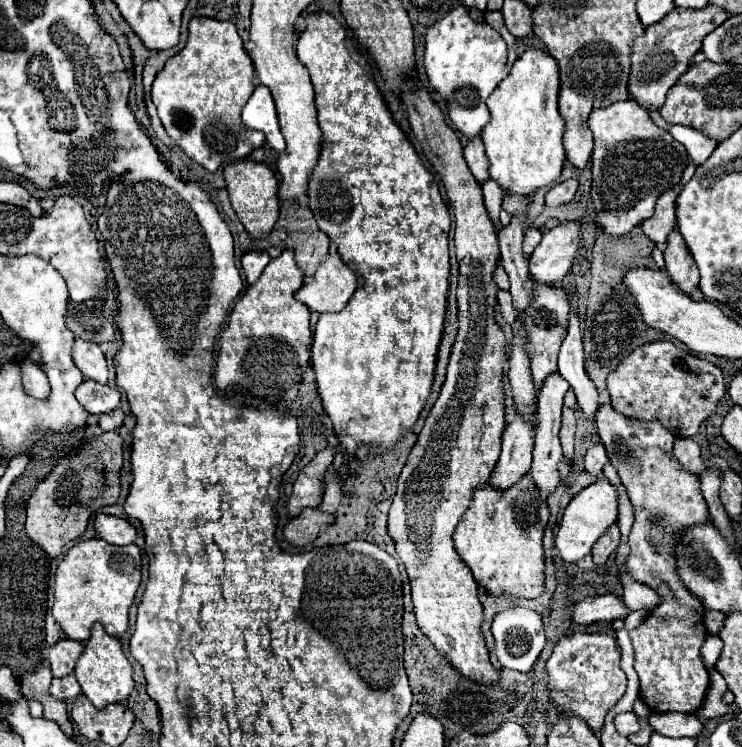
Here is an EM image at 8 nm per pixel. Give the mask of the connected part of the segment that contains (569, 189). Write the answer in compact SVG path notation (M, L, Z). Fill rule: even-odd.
M568 179L562 183L556 183L548 193L546 193L546 207L558 207L564 203L570 203L576 195L578 189L578 181L576 179Z

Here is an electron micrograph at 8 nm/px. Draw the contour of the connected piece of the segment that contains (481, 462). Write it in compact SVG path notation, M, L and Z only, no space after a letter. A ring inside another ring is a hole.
M414 75L410 81L402 85L402 103L408 111L408 121L412 125L412 131L416 139L422 143L424 155L434 165L436 173L440 175L446 195L450 201L450 207L456 217L456 257L460 265L460 277L458 277L458 311L460 311L460 327L458 337L452 347L450 363L446 381L442 385L440 397L436 399L430 415L426 417L426 423L422 427L422 433L418 435L418 441L402 467L402 473L398 477L398 491L394 495L390 515L388 515L388 533L396 543L398 557L402 559L406 573L410 577L412 585L412 603L414 603L414 615L418 629L428 637L430 645L460 673L460 677L482 683L482 685L494 685L500 681L498 671L492 667L488 649L482 635L482 603L478 599L478 585L474 583L474 577L466 563L460 563L458 553L454 549L454 529L464 517L464 513L470 507L472 493L488 483L490 471L494 469L494 463L498 461L500 451L500 437L504 431L504 385L502 385L502 367L506 363L506 339L502 329L494 321L496 311L496 293L498 285L492 279L494 267L498 263L498 237L496 229L488 217L488 211L484 207L482 199L482 187L466 167L462 145L456 135L456 131L444 121L444 113L434 103L428 89L422 85L418 75Z

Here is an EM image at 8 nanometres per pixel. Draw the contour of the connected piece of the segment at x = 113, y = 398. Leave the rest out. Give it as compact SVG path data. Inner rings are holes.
M86 379L82 385L78 385L76 399L88 413L96 415L108 413L120 405L120 393L116 389L96 383L92 379Z

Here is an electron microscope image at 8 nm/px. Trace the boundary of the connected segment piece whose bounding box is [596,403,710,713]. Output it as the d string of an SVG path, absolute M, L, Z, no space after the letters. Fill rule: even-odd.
M606 403L606 405L600 405L600 409L596 413L596 427L598 427L600 441L606 447L610 463L614 463L614 467L618 467L618 475L622 479L622 485L628 491L628 497L630 497L634 513L636 513L636 521L630 531L630 537L628 537L628 543L632 549L632 553L626 561L628 571L636 581L652 587L662 599L660 607L652 609L650 615L644 619L644 623L630 631L630 639L632 639L632 647L634 647L634 669L640 677L640 697L654 713L666 713L666 711L694 713L702 705L704 693L710 683L708 671L700 657L700 645L706 637L706 629L702 623L704 607L698 601L698 597L694 597L682 585L682 581L674 569L674 565L676 565L674 563L674 541L686 527L690 527L694 523L704 523L710 519L708 505L702 497L698 477L694 473L684 471L680 465L676 465L676 459L672 459L670 453L672 453L672 445L674 445L674 435L670 431L666 431L660 423L654 423L654 421L646 423L646 421L638 421L638 419L632 421L624 415L616 413L612 409L612 405Z

